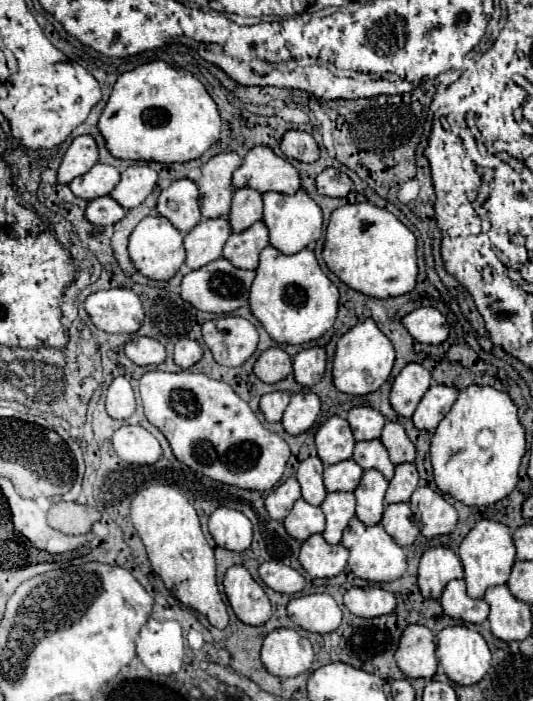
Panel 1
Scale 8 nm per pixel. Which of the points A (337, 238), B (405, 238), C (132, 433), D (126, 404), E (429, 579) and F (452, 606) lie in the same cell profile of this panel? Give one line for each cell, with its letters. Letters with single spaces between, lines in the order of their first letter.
A B
C
D
E
F

